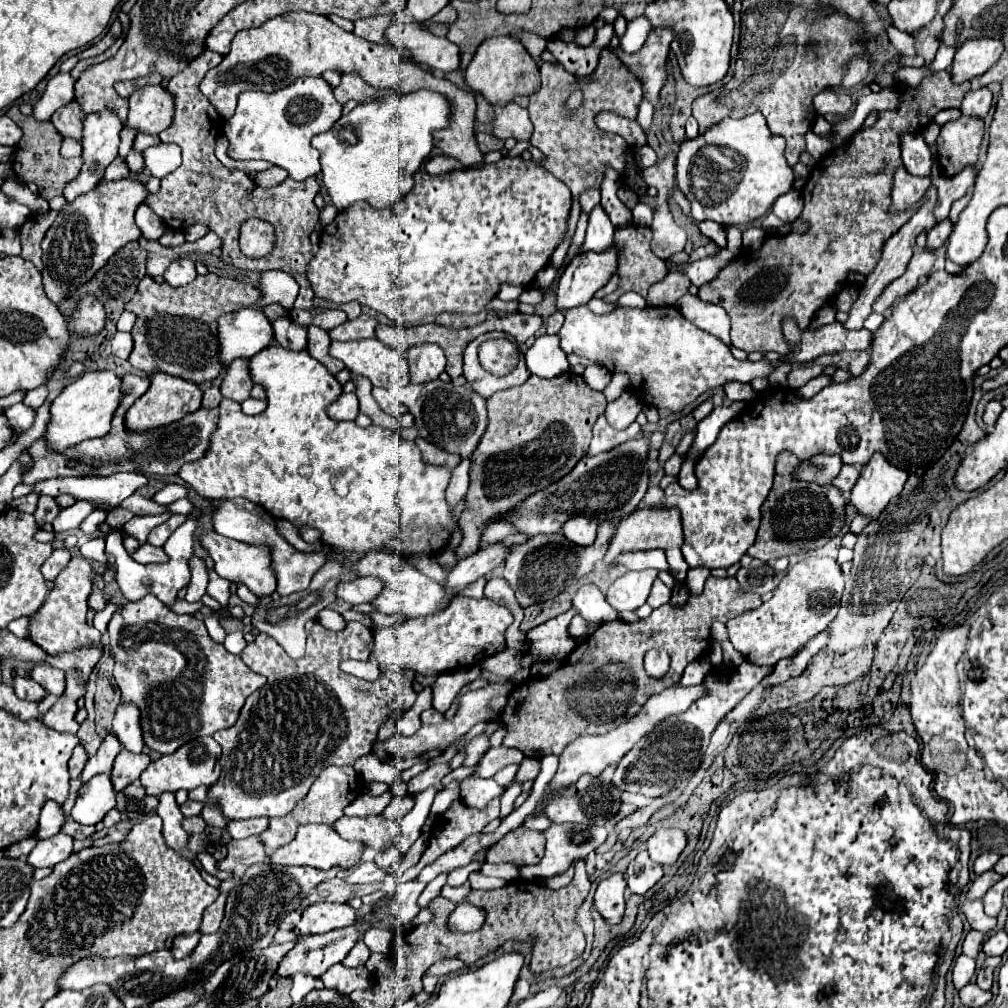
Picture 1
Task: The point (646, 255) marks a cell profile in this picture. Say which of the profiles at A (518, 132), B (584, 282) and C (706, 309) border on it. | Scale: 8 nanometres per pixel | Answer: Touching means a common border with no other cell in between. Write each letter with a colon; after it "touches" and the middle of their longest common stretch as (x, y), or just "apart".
A: apart
B: touches (617, 257)
C: apart

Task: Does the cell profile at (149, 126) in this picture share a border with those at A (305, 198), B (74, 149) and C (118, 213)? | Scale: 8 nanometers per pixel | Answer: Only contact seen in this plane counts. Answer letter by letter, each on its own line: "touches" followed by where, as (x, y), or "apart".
A: touches (172, 110)
B: apart
C: apart

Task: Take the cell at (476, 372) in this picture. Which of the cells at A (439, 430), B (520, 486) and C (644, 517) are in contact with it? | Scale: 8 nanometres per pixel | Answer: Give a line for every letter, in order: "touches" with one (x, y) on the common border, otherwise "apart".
A: touches (476, 392)
B: touches (509, 388)
C: apart

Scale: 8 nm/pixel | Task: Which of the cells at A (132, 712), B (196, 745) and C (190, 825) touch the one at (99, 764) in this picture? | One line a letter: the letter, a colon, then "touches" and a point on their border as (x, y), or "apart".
A: touches (117, 738)
B: apart
C: apart

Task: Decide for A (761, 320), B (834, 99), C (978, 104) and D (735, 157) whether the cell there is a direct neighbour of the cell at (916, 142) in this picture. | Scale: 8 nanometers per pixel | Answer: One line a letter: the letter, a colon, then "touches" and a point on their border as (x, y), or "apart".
A: touches (899, 142)
B: apart
C: apart
D: apart

